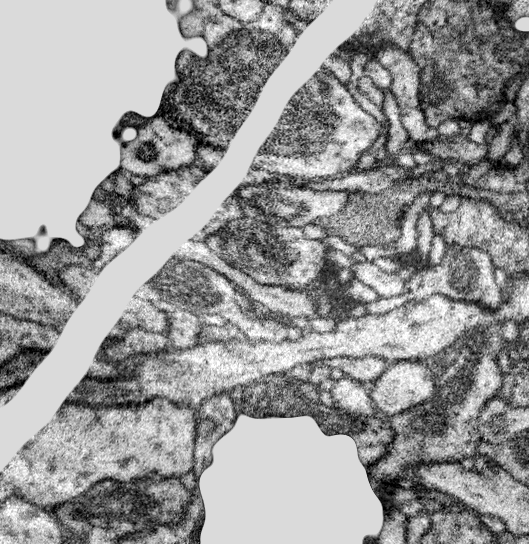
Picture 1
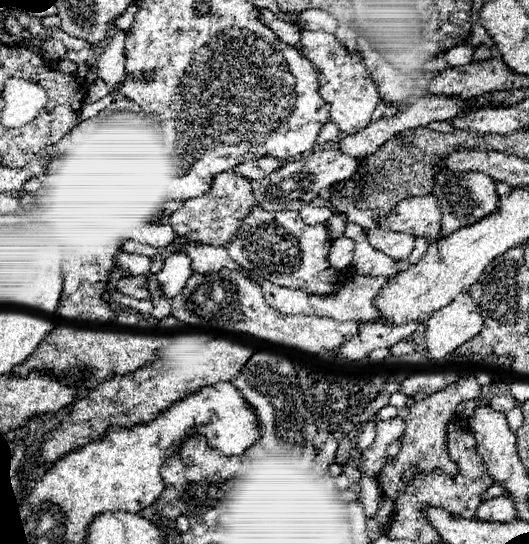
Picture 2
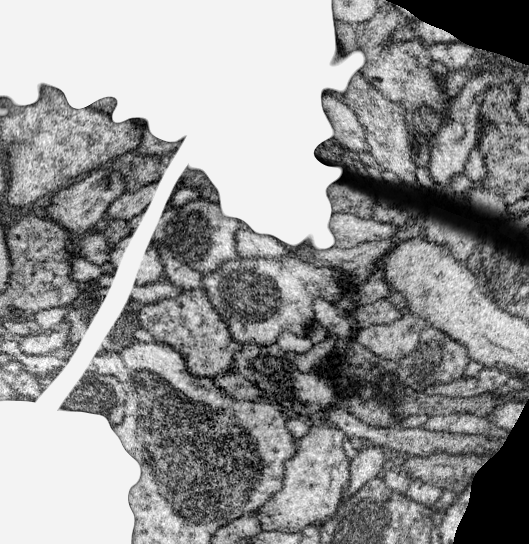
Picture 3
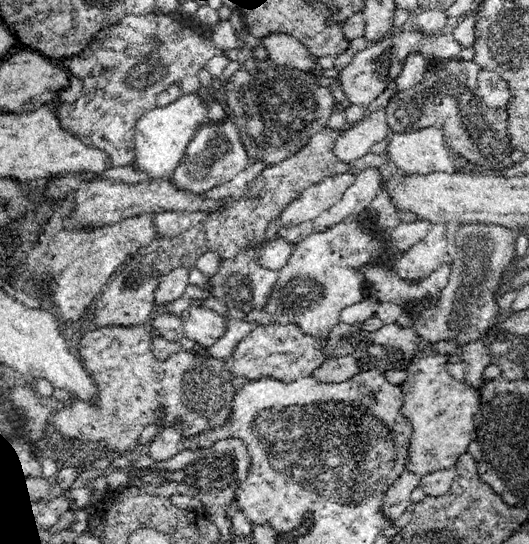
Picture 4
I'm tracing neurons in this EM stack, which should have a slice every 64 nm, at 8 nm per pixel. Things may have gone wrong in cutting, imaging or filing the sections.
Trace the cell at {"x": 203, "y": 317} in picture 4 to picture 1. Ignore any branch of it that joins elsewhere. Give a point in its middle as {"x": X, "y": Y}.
{"x": 120, "y": 240}

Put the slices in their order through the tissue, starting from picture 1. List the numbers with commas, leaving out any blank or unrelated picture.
1, 2, 3, 4

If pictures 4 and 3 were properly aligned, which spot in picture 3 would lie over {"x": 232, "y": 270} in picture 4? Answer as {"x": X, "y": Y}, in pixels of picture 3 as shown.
{"x": 199, "y": 219}

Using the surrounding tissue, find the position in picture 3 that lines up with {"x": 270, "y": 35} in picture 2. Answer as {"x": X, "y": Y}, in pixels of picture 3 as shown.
{"x": 231, "y": 522}

